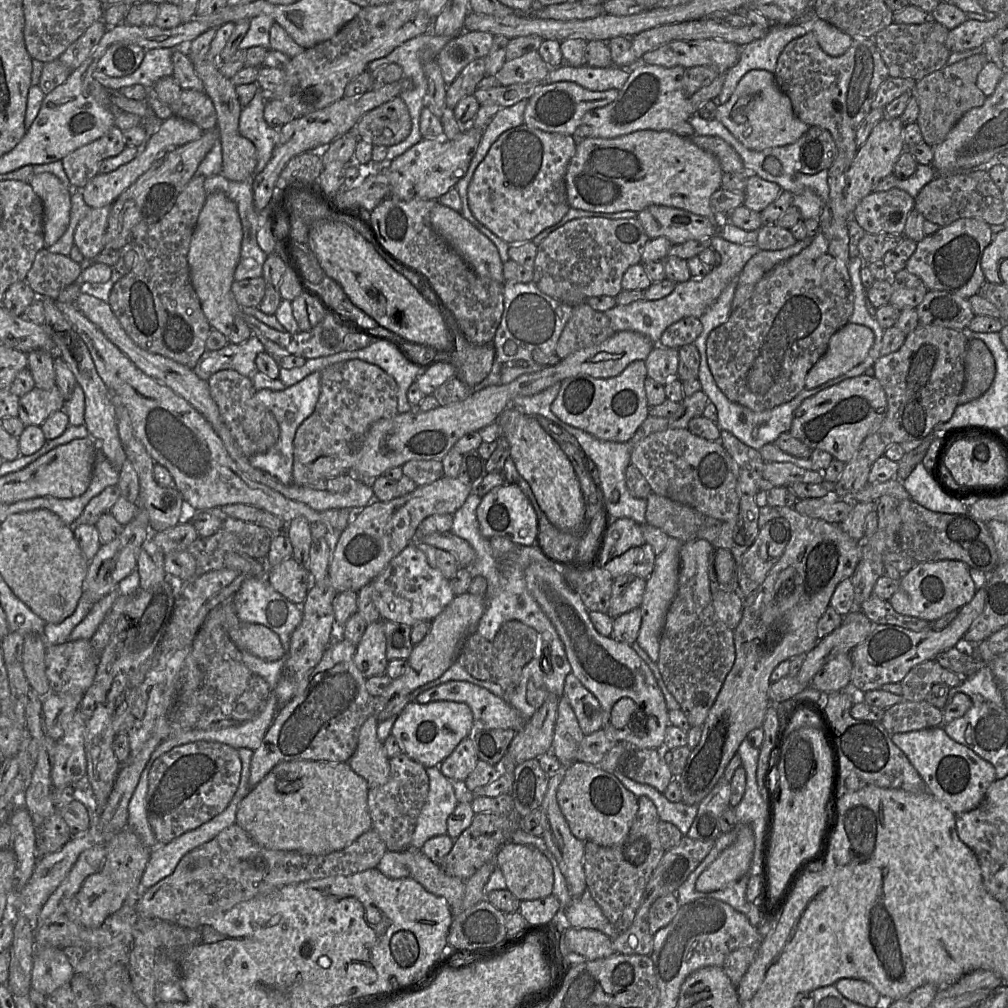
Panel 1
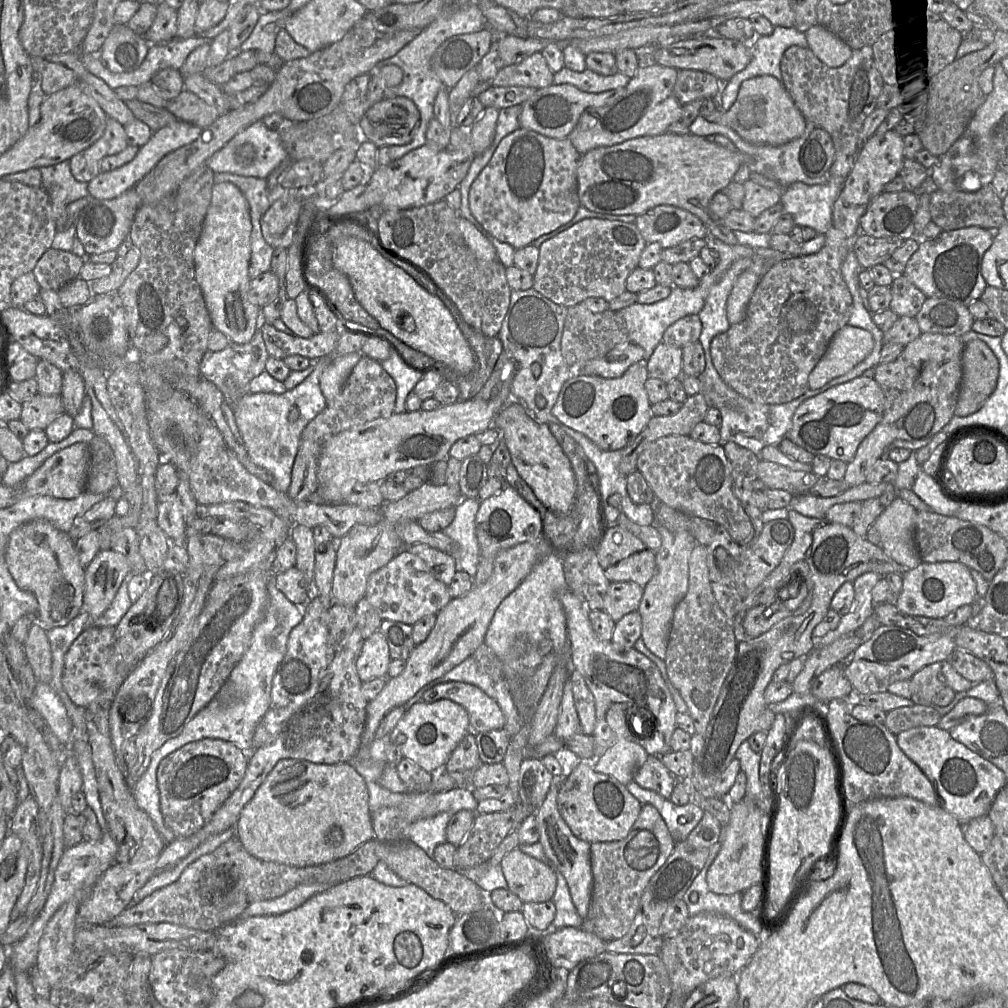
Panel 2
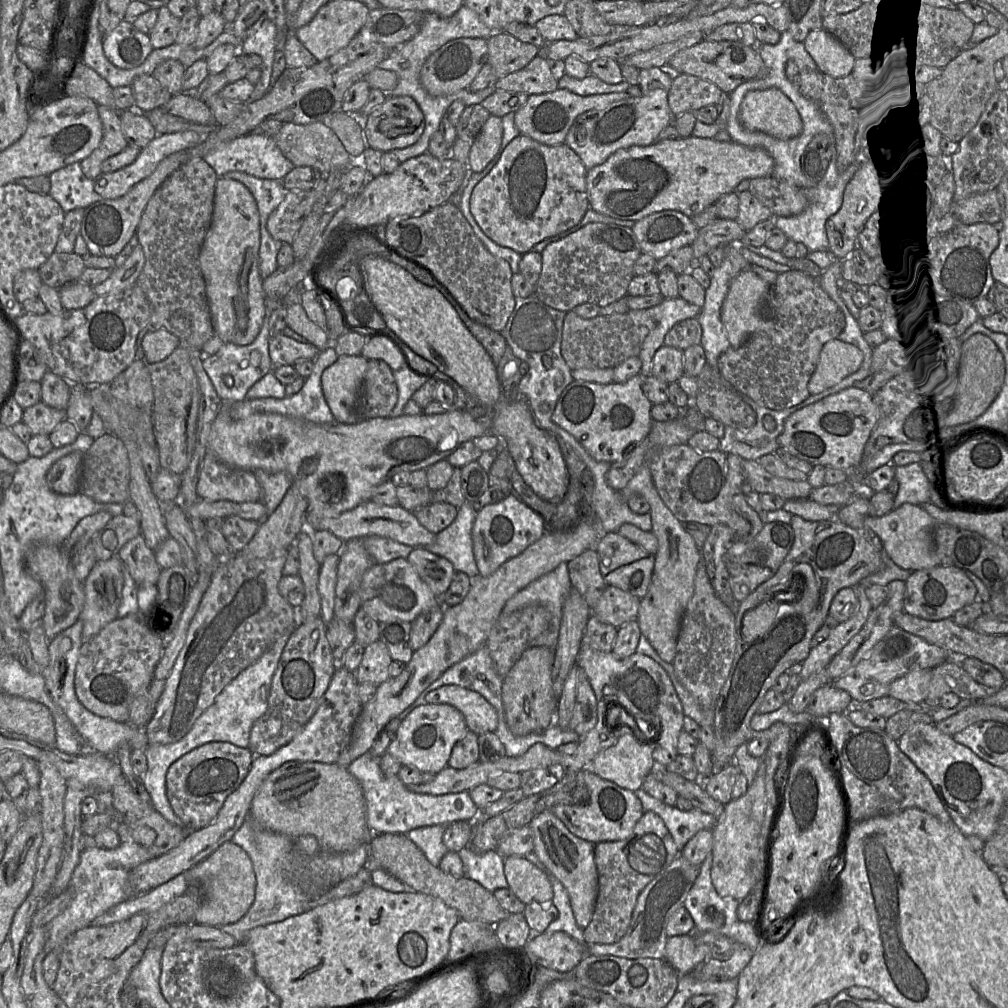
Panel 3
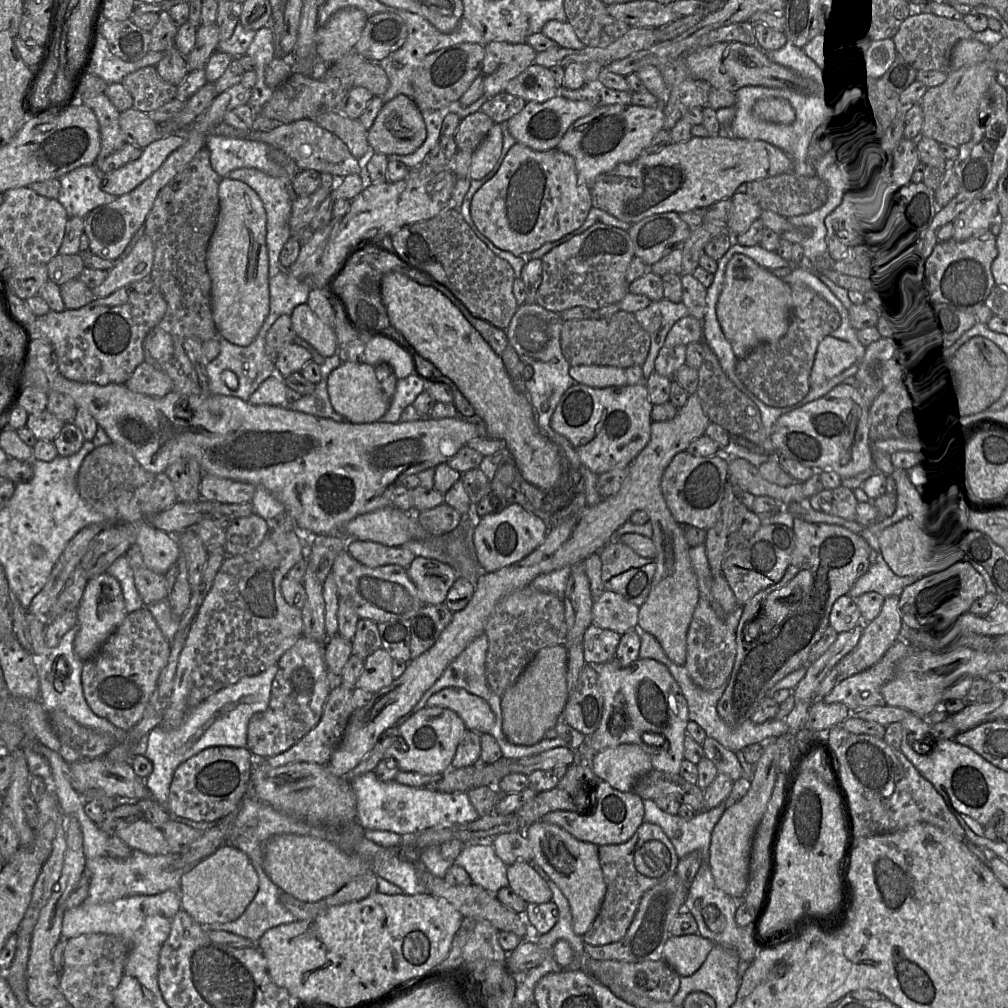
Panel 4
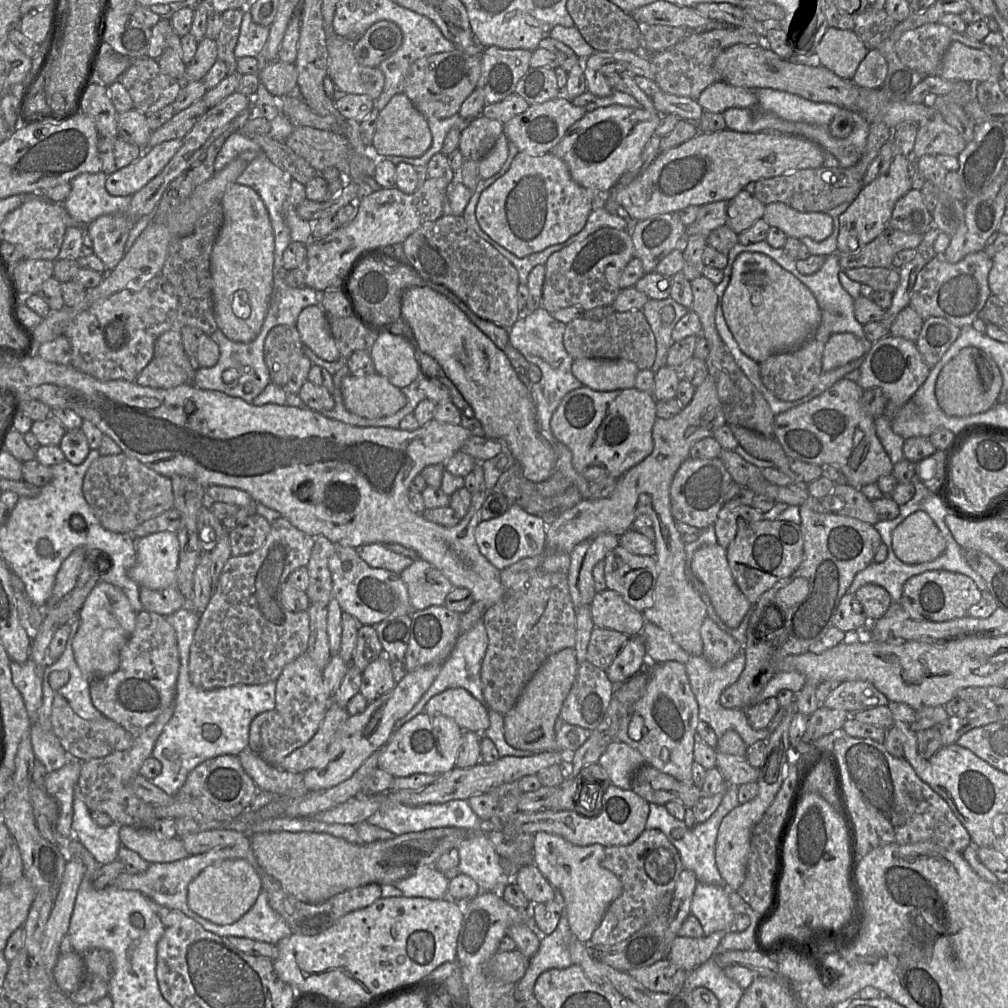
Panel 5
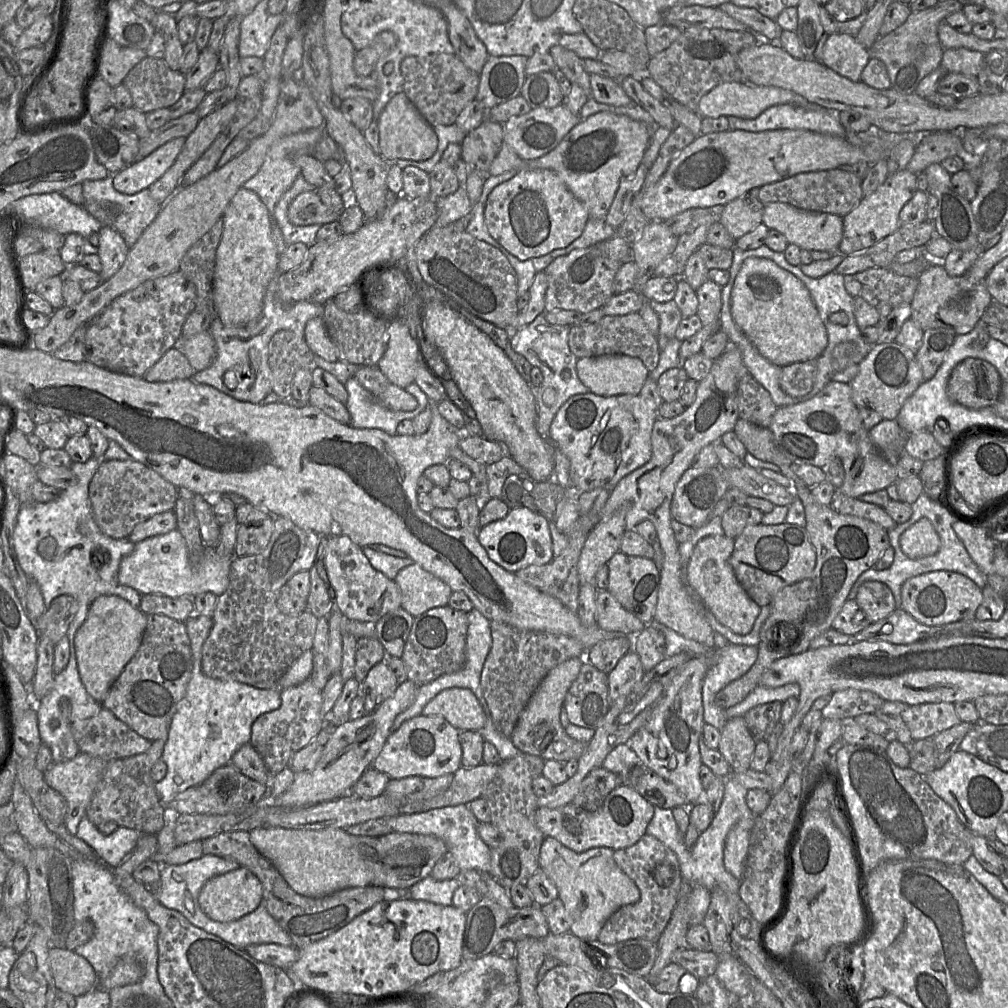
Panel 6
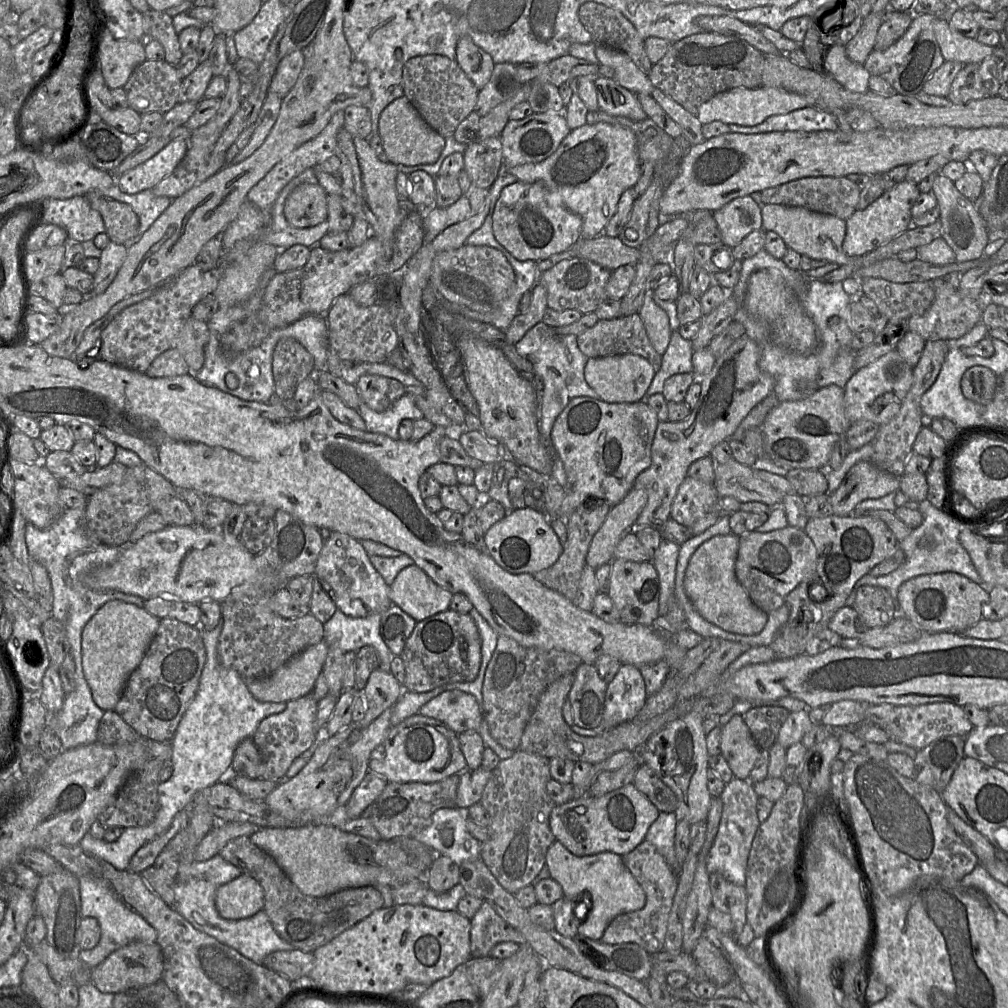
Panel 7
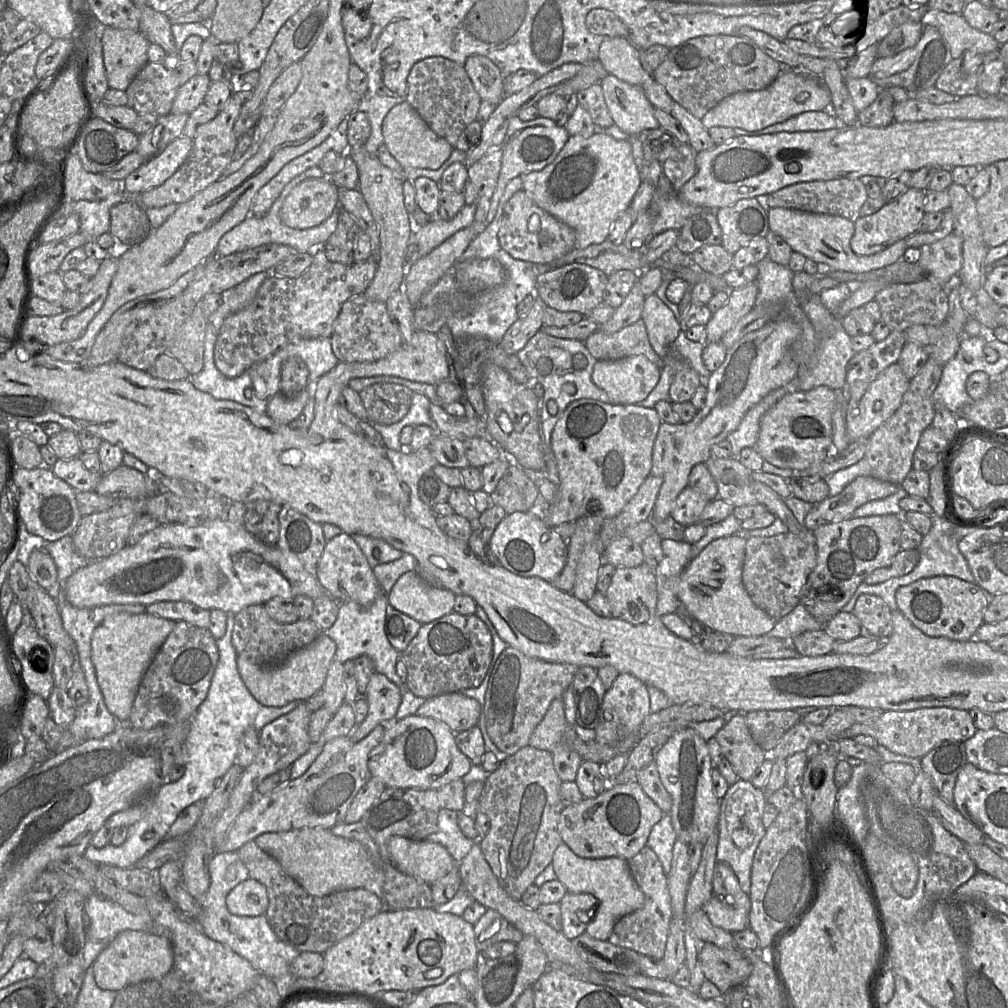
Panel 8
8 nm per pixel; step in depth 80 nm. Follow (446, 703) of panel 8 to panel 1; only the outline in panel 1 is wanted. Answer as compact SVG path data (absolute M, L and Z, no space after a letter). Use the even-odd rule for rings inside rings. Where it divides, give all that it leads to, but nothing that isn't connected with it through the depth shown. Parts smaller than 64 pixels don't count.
M449 681L419 694L415 700L422 704L435 701L466 703L473 712L474 730L519 731L526 722L504 698L471 682Z

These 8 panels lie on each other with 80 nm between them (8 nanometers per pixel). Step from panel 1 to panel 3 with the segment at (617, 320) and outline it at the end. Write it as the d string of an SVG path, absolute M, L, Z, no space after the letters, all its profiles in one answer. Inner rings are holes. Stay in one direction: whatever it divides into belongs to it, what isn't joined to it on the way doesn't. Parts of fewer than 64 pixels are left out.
M677 297L664 299L661 303L646 309L630 309L627 312L639 329L639 337L642 341L639 354L640 373L644 377L651 375L653 356L664 345L664 338L669 330L682 320L697 317L700 310L700 307Z

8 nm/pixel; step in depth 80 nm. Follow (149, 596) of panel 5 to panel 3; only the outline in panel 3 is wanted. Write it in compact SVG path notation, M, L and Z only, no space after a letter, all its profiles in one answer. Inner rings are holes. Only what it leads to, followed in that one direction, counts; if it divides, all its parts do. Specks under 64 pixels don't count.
M142 535L128 541L118 552L118 558L126 566L137 585L155 585L162 572Z

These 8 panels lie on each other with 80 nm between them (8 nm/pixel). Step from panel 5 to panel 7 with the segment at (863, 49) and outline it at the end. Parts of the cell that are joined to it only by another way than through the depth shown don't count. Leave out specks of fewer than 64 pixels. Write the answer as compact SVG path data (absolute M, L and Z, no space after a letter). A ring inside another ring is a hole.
M833 44L825 57L824 67L846 89L865 93L869 90L871 74L864 64L853 62L846 52L846 44Z

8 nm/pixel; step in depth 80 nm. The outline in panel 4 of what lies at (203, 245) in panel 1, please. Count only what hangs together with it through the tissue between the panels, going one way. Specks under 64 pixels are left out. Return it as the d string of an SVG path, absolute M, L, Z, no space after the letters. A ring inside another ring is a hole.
M222 177L218 197L217 223L206 254L212 317L217 334L232 344L248 346L255 340L269 313L266 212L257 193L239 180Z

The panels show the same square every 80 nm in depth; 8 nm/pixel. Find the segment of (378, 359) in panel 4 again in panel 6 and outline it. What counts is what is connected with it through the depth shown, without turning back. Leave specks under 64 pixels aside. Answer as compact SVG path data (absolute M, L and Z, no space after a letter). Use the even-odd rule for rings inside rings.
M391 318L387 326L387 348L377 366L389 382L405 388L415 381L416 368L420 362L420 350L411 336L409 327Z

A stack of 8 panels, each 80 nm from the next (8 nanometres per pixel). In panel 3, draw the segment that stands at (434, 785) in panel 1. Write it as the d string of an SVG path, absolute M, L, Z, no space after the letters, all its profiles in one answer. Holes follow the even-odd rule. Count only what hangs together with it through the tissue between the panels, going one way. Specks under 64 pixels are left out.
M442 824L423 826L412 829L406 834L435 866L440 865L441 859L448 851L443 842L446 826Z

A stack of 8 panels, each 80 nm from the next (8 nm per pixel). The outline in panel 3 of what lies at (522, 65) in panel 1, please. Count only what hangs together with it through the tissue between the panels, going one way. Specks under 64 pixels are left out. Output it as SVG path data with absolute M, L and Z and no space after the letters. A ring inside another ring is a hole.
M536 55L523 69L494 82L496 89L524 92L528 95L550 93L558 89L547 59Z

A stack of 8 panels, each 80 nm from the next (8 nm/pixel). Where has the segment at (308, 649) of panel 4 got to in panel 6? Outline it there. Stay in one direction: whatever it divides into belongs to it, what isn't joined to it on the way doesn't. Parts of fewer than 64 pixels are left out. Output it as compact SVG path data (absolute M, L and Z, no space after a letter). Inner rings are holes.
M308 678L299 685L280 691L281 705L277 710L260 715L251 726L250 744L263 759L271 776L275 776L287 768L293 755L307 746L327 723L322 715L323 691L316 688Z

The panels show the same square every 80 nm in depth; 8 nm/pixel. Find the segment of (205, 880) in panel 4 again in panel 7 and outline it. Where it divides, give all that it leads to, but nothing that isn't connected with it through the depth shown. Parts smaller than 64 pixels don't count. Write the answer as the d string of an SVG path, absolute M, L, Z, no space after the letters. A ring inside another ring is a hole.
M242 873L217 889L215 905L219 915L225 919L248 918L263 910L264 890L253 877Z

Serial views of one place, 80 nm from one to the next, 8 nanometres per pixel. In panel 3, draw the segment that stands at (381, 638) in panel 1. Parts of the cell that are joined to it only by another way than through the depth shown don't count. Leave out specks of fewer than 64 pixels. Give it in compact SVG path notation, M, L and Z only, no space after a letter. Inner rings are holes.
M380 639L365 647L362 661L356 670L359 684L380 685L389 680L392 661L388 647Z

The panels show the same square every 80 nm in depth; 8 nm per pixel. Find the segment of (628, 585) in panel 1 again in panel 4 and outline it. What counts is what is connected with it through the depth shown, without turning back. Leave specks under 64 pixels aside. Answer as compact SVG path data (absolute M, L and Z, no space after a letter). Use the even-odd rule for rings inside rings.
M605 590L593 602L592 623L622 635L638 628L638 613L638 606L627 601L617 592Z

